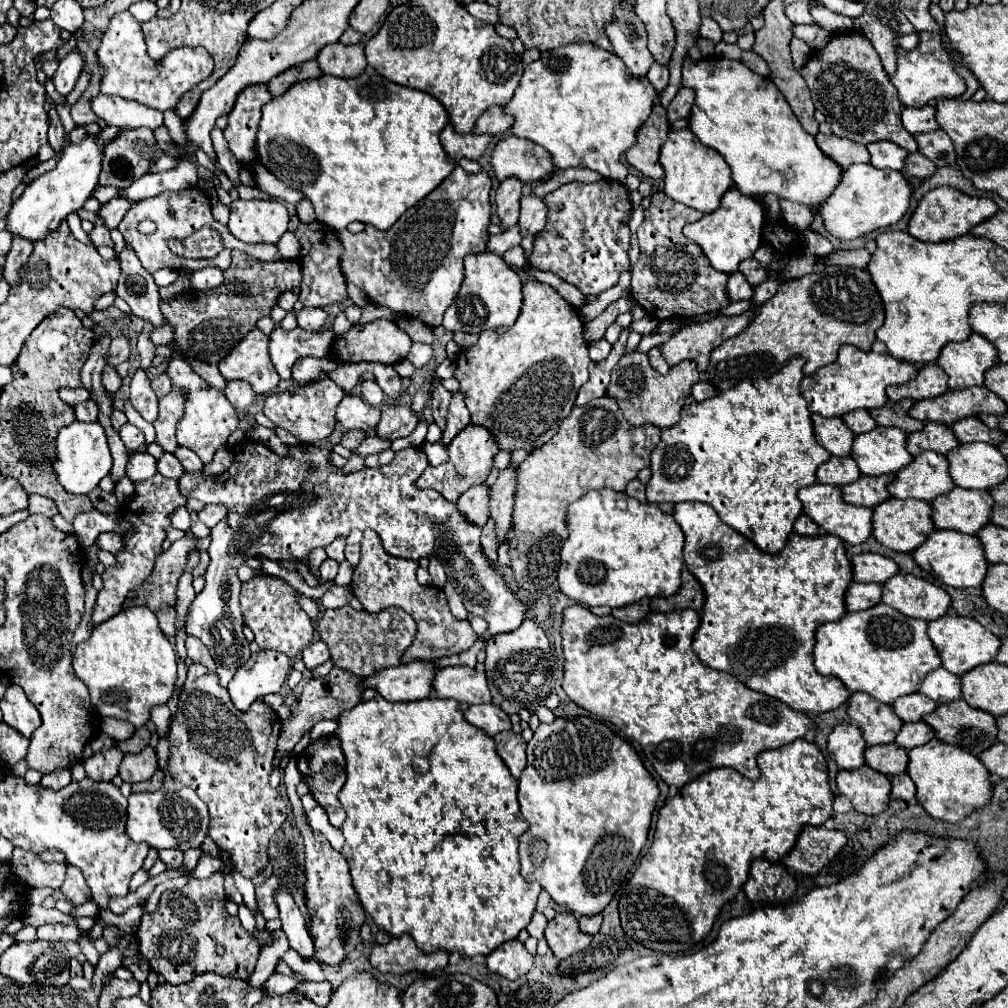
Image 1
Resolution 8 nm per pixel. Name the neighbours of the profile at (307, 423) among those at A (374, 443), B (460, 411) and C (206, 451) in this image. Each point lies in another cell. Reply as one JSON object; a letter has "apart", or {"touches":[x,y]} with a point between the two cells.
{"A":"apart","B":"apart","C":"apart"}

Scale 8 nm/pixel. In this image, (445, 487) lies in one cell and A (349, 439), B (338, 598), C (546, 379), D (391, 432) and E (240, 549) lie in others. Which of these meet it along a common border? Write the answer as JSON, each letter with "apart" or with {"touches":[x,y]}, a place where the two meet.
{"A":"apart","B":"apart","C":{"touches":[489,433]},"D":"apart","E":{"touches":[431,488]}}

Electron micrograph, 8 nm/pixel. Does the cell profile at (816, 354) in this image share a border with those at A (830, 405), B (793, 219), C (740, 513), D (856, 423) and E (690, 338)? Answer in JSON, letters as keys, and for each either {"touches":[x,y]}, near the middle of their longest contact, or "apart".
{"A":{"touches":[837,356]},"B":"apart","C":{"touches":[770,375]},"D":"apart","E":{"touches":[727,338]}}

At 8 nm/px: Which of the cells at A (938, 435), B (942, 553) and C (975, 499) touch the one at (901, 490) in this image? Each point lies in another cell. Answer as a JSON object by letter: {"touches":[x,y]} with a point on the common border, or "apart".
{"A":{"touches":[929,450]},"B":"apart","C":{"touches":[942,493]}}

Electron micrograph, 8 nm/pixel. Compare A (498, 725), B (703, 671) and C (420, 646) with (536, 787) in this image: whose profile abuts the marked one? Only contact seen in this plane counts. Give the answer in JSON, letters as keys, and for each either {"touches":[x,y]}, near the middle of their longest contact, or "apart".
{"A":"apart","B":{"touches":[626,739]},"C":"apart"}

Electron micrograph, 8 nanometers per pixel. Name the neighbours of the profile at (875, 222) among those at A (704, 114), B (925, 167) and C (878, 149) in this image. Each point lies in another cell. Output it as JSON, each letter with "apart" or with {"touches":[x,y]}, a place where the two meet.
{"A":{"touches":[832,191]},"B":{"touches":[904,175]},"C":{"touches":[884,168]}}

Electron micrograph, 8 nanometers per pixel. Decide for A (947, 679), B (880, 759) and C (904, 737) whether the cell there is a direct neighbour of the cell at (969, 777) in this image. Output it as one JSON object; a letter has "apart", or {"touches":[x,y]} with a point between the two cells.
{"A":"apart","B":{"touches":[908,761]},"C":{"touches":[921,745]}}

